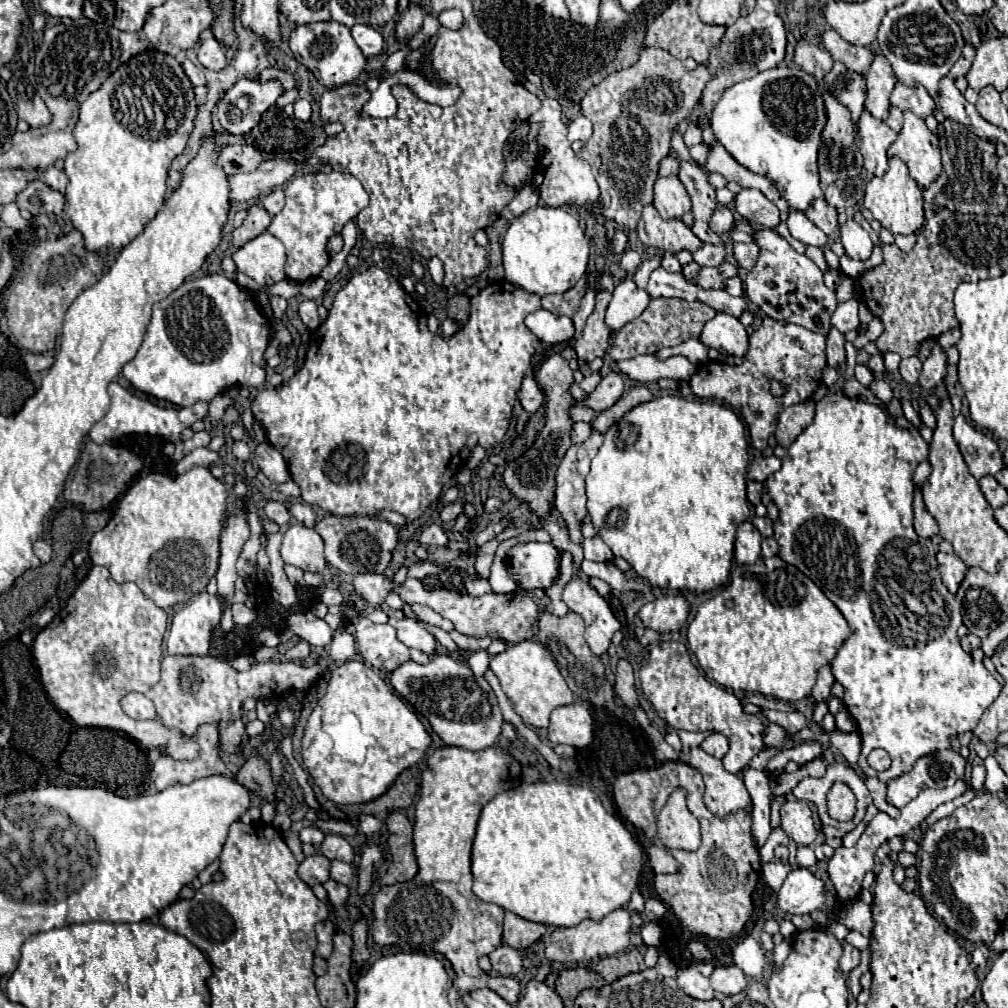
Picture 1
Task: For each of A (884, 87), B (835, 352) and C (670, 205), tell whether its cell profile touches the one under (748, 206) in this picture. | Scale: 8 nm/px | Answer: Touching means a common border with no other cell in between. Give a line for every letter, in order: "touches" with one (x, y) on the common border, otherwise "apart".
A: apart
B: apart
C: apart

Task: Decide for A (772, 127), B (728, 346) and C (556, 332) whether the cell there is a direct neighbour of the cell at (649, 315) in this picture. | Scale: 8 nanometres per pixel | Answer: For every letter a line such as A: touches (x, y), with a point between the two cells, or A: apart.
A: apart
B: touches (705, 323)
C: apart

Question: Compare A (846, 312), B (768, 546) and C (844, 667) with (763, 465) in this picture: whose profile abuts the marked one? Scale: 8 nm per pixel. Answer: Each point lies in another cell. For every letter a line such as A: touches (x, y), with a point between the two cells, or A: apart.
A: apart
B: apart
C: touches (773, 472)

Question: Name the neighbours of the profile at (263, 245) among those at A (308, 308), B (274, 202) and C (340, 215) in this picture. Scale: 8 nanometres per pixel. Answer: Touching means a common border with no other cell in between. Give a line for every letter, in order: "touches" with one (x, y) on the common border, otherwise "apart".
A: apart
B: apart
C: touches (284, 250)

